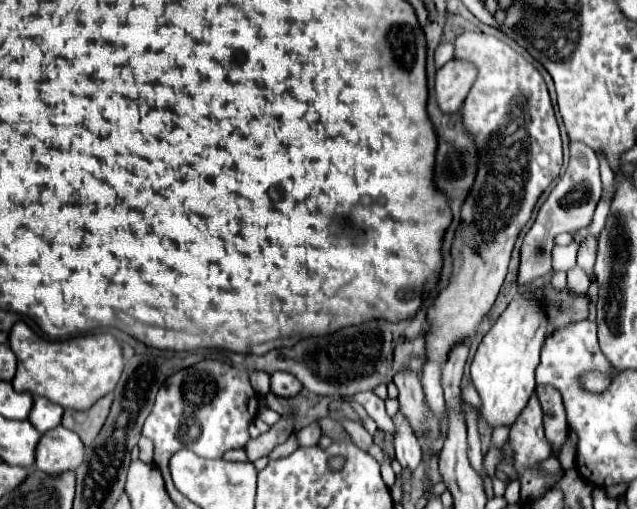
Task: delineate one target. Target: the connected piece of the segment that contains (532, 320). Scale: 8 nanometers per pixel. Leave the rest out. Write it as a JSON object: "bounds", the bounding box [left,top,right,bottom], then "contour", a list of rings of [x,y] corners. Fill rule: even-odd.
{"bounds":[471,291,549,429],"contour":[[[525,291],[509,303],[497,323],[483,337],[471,363],[471,381],[483,401],[481,417],[491,429],[499,425],[513,425],[533,395],[535,369],[539,365],[539,353],[547,333],[549,323],[547,317],[543,317],[543,301],[535,297],[535,291]]]}

